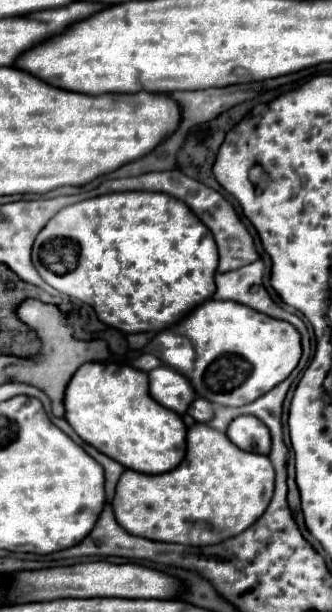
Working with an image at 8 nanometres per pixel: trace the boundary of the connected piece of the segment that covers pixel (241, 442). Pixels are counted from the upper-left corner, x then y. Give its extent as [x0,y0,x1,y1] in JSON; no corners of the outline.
[227,415,271,455]

